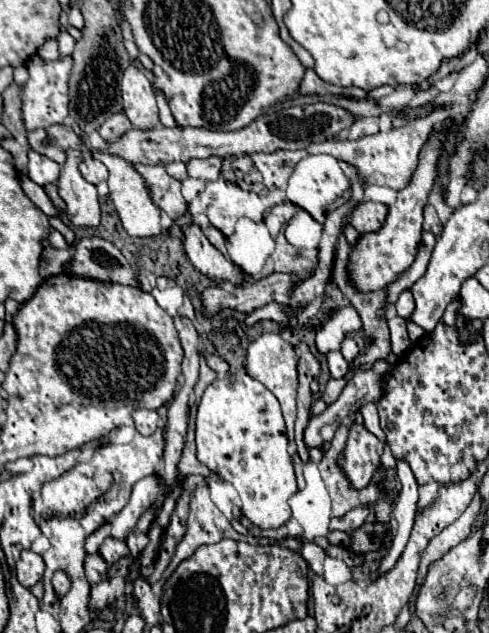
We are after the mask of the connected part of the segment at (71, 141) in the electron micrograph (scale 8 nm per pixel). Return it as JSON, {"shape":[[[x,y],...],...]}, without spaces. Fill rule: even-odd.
{"shape":[[[53,125],[47,129],[35,129],[29,133],[29,145],[33,151],[53,159],[55,163],[63,165],[67,159],[67,149],[81,149],[81,143],[75,131],[69,125]]]}

